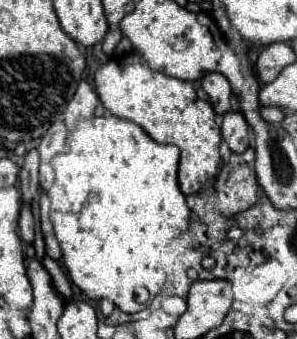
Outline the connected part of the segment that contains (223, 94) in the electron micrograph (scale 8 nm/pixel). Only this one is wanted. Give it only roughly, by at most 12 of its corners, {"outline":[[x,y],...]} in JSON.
{"outline":[[205,72],[201,86],[217,114],[231,110],[231,88],[223,74]]}

